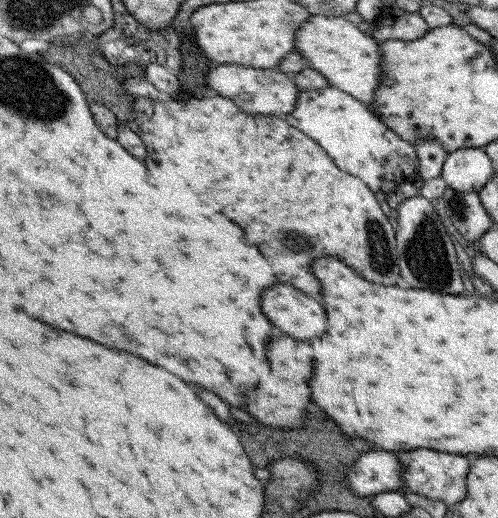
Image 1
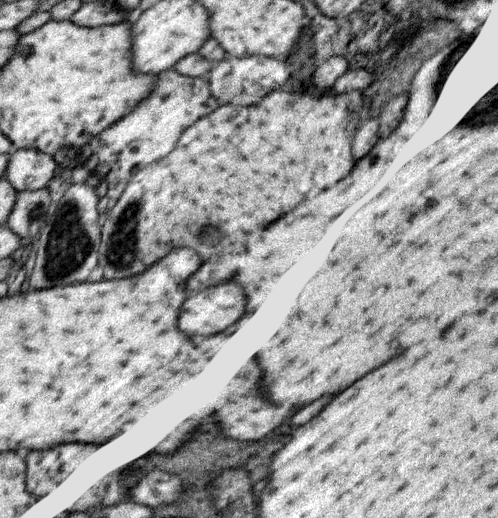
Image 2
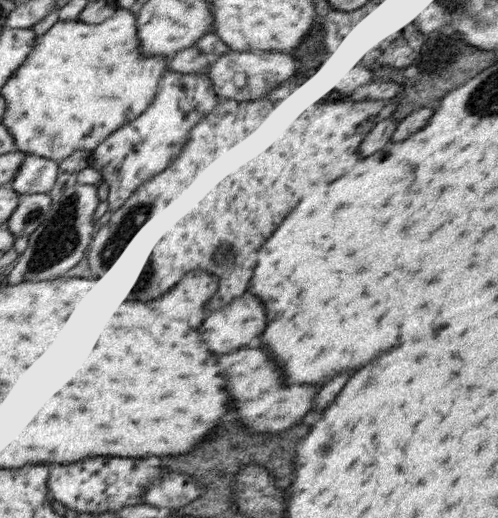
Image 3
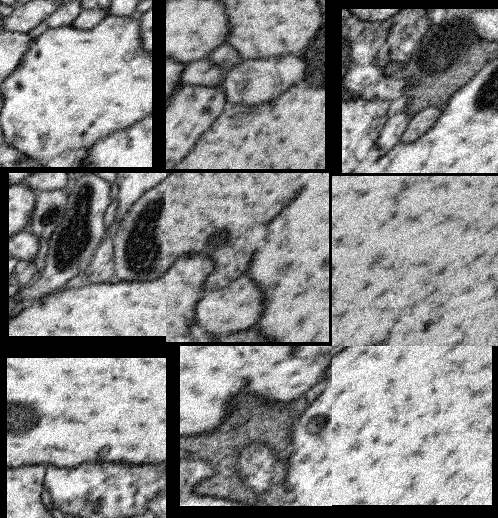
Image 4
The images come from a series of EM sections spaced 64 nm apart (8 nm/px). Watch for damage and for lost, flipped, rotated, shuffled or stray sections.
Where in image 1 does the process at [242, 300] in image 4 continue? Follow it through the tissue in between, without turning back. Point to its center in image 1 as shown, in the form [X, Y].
[295, 315]

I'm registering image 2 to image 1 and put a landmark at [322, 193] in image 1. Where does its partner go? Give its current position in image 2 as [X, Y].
[179, 181]

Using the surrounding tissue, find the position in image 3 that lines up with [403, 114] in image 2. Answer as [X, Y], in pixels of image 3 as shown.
[417, 125]

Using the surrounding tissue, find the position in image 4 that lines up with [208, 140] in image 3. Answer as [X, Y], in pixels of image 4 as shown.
[207, 145]

